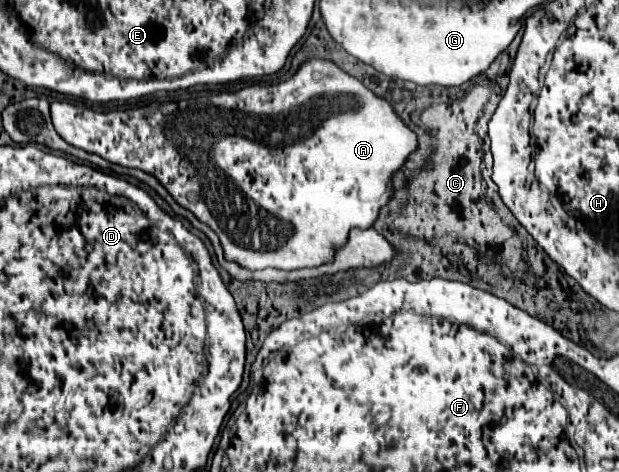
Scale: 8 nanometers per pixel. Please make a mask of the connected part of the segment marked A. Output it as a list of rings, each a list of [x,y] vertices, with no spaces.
[[[310,59],[306,61],[294,77],[290,77],[284,83],[278,85],[252,85],[244,87],[236,93],[220,93],[212,97],[198,97],[196,101],[178,101],[178,103],[150,103],[140,109],[111,110],[97,112],[88,107],[56,101],[50,105],[52,123],[58,131],[58,135],[88,153],[96,153],[104,157],[110,163],[122,165],[122,167],[136,167],[146,173],[152,173],[160,179],[160,183],[172,193],[172,197],[192,211],[200,221],[208,223],[216,235],[220,237],[220,243],[224,247],[224,257],[228,261],[236,261],[246,269],[300,269],[300,267],[318,267],[324,261],[332,261],[334,249],[342,247],[348,239],[348,231],[352,227],[372,227],[372,223],[378,217],[378,211],[392,195],[392,173],[398,171],[406,155],[410,155],[416,149],[416,135],[400,121],[400,117],[394,113],[390,103],[386,99],[376,97],[370,89],[366,89],[356,77],[350,77],[342,69],[338,69],[332,61],[324,59]]]

